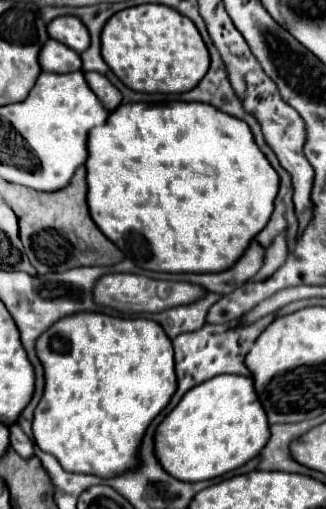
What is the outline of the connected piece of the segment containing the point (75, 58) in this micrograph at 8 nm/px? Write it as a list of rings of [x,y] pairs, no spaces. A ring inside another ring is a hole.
[[[49,39],[45,43],[45,49],[41,49],[39,63],[43,71],[51,71],[51,73],[71,73],[81,69],[79,53],[53,39]]]

